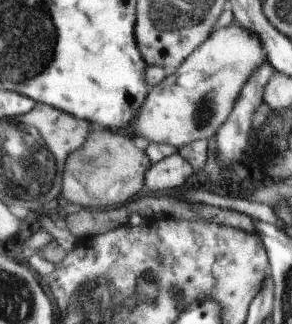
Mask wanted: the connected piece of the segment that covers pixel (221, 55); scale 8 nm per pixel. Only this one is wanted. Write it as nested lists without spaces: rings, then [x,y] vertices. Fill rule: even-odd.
[[[233,21],[213,31],[178,70],[168,72],[159,85],[148,91],[140,115],[129,127],[129,133],[142,147],[155,143],[179,148],[188,146],[191,141],[205,141],[220,129],[219,123],[223,123],[227,113],[232,111],[237,93],[242,93],[239,89],[244,89],[261,63],[267,63],[265,51],[248,28]]]

